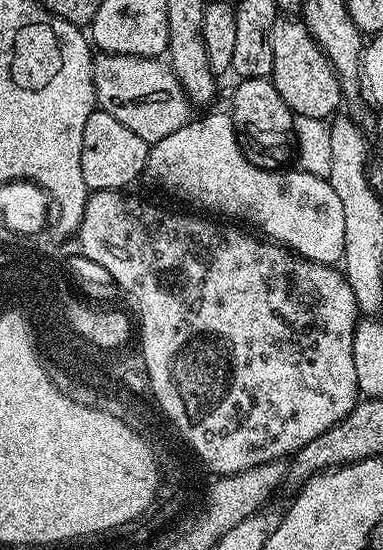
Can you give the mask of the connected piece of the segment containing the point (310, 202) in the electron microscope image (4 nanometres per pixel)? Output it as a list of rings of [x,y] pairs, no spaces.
[[[228,113],[209,114],[206,118],[194,117],[187,124],[183,124],[183,128],[171,132],[171,136],[163,136],[163,140],[152,143],[149,147],[147,170],[150,175],[153,173],[154,180],[163,189],[170,190],[179,201],[194,206],[194,208],[189,207],[194,211],[204,212],[209,216],[226,214],[229,217],[226,219],[236,220],[238,223],[250,222],[254,226],[252,229],[262,230],[257,232],[264,235],[266,239],[312,262],[337,264],[345,257],[343,204],[335,193],[335,188],[331,188],[329,179],[311,176],[306,170],[300,168],[264,170],[251,164],[237,137],[233,119]]]

